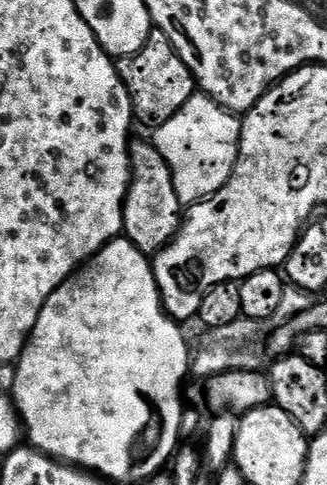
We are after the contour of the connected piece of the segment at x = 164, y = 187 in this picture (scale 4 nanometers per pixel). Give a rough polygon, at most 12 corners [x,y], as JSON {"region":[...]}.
{"region":[[132,140],[123,233],[148,255],[184,214],[169,163]]}

